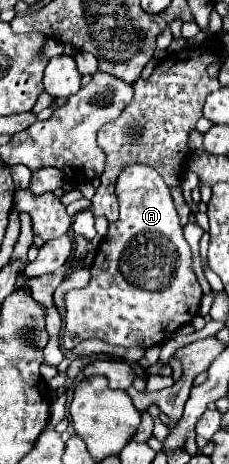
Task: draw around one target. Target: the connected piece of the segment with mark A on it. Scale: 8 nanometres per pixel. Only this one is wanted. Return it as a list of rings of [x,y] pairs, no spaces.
[[[131,164],[121,172],[115,194],[121,214],[117,222],[109,224],[109,232],[97,248],[91,266],[91,282],[81,290],[69,290],[65,294],[65,332],[61,338],[65,350],[75,348],[85,338],[99,338],[107,344],[145,350],[161,344],[167,336],[175,334],[175,330],[189,324],[199,312],[203,290],[193,270],[193,252],[183,236],[183,226],[163,178],[151,166]]]

